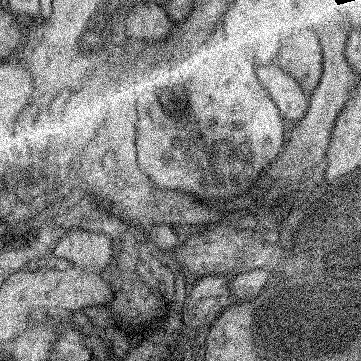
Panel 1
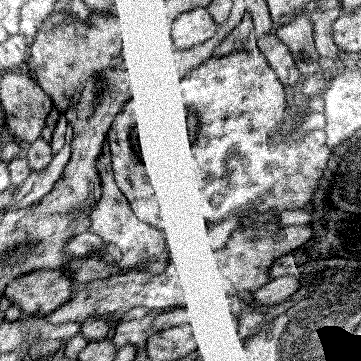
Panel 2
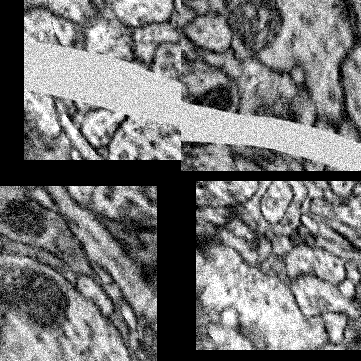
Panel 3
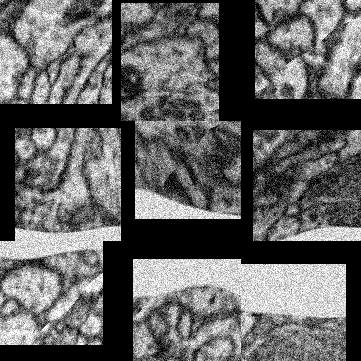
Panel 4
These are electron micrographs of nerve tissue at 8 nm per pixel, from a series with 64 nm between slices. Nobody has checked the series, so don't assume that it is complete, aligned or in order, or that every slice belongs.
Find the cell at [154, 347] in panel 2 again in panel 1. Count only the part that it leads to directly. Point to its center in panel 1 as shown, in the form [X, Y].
[202, 309]

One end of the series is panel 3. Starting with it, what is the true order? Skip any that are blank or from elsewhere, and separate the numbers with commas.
3, 1, 4, 2

